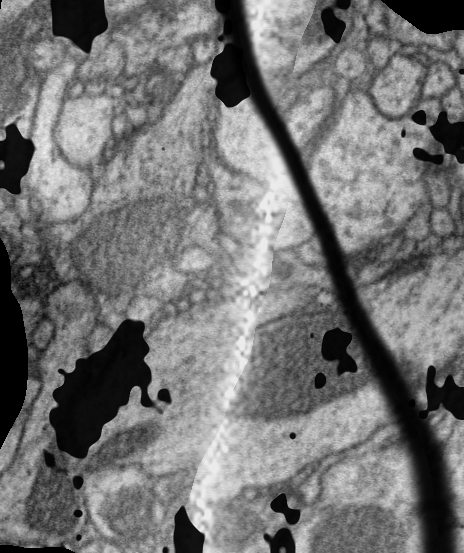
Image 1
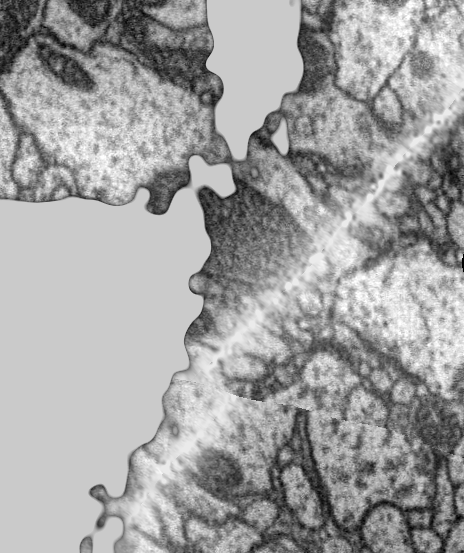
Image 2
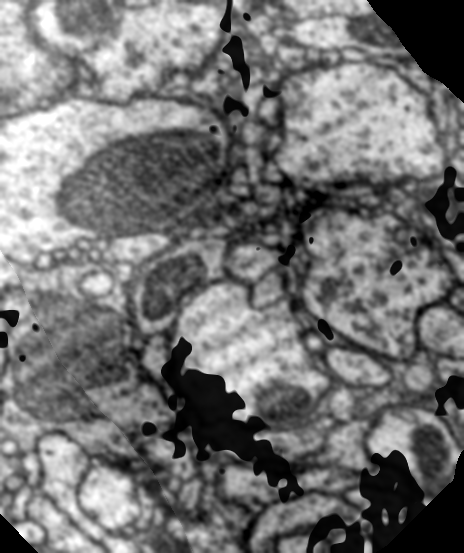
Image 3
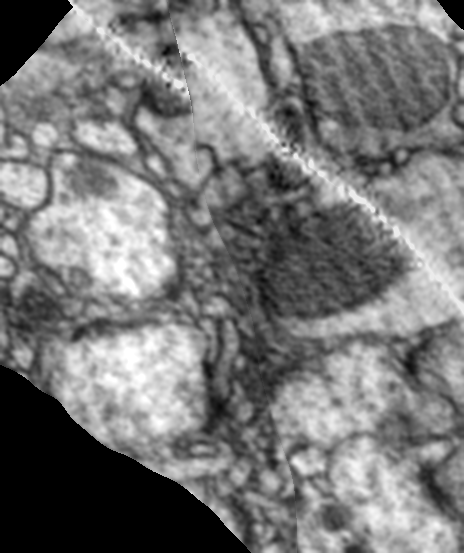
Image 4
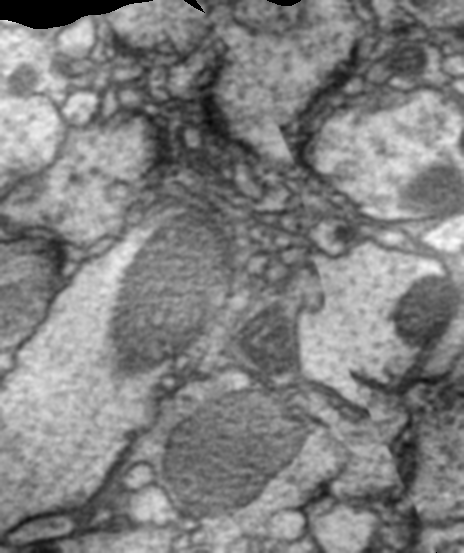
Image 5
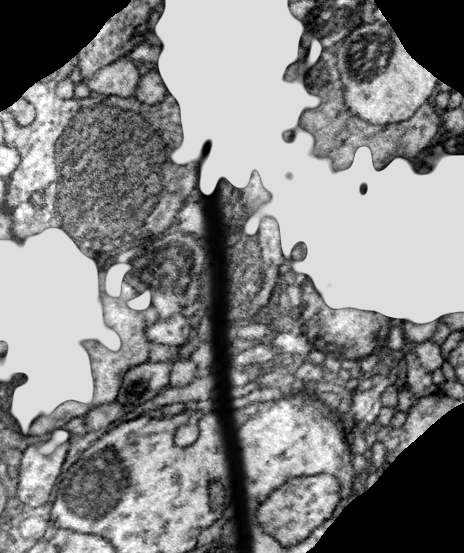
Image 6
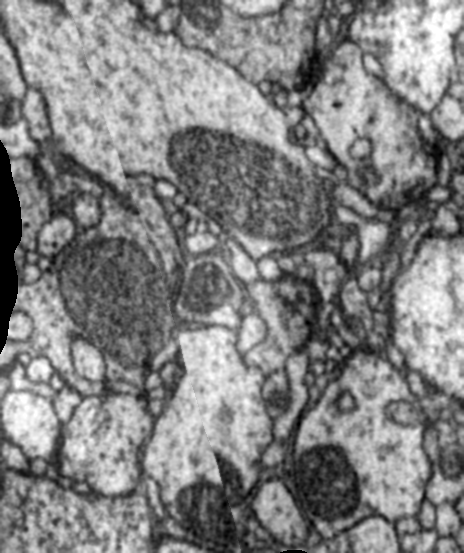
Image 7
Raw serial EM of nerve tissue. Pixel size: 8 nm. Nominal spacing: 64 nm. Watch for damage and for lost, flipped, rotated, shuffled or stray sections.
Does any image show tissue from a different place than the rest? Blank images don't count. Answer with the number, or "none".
none

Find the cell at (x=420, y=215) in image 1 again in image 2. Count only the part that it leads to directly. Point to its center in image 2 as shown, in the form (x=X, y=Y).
(x=382, y=383)

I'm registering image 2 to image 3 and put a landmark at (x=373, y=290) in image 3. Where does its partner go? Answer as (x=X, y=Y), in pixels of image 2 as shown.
(x=365, y=457)

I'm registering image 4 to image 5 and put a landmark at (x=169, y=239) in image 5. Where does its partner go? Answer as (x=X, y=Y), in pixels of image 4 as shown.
(x=318, y=302)

